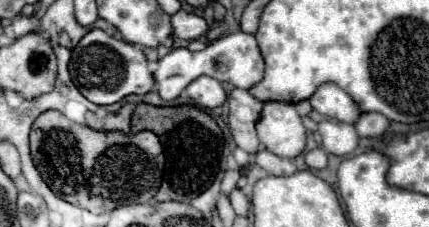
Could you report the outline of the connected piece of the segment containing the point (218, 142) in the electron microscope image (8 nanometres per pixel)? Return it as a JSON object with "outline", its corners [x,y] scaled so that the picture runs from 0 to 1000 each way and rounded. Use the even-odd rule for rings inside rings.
{"outline":[[[324,454],[310,533],[305,533],[305,577],[357,577],[366,604],[380,621],[385,656],[385,771],[380,806],[361,859],[366,885],[427,885],[441,894],[450,868],[469,859],[506,780],[510,762],[510,709],[515,709],[515,665],[520,665],[520,586],[510,551],[469,480],[441,471],[441,463],[417,463],[417,471],[357,471],[343,454]]]}

